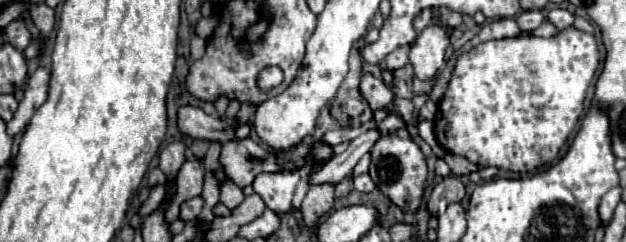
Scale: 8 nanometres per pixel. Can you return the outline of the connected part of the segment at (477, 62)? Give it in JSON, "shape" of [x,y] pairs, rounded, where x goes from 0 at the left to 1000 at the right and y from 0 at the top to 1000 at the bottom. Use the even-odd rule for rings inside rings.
{"shape":[[[915,107],[893,124],[893,140],[880,157],[839,149],[765,182],[743,215],[727,264],[717,364],[701,421],[701,455],[692,496],[698,587],[714,628],[743,645],[772,694],[794,686],[835,719],[877,678],[893,645],[893,620],[915,554],[925,479],[931,471],[935,388],[957,281],[957,240],[960,223],[950,149]]]}

